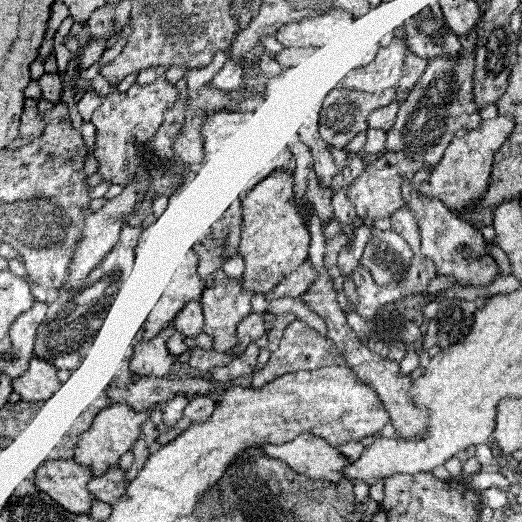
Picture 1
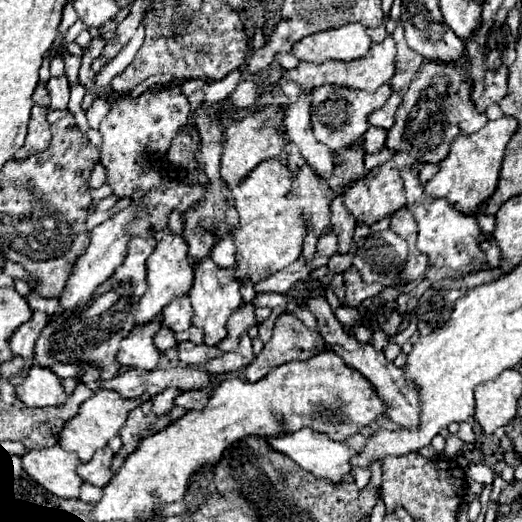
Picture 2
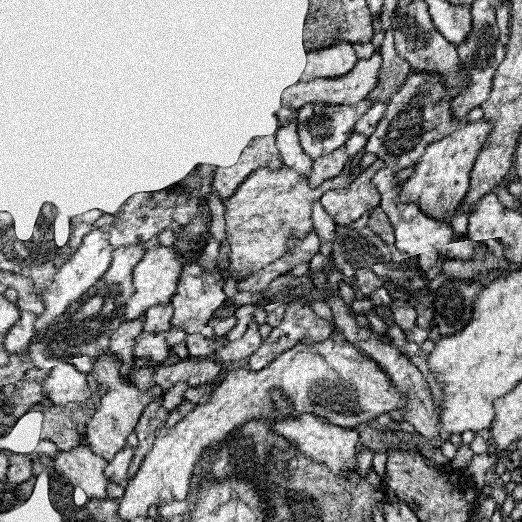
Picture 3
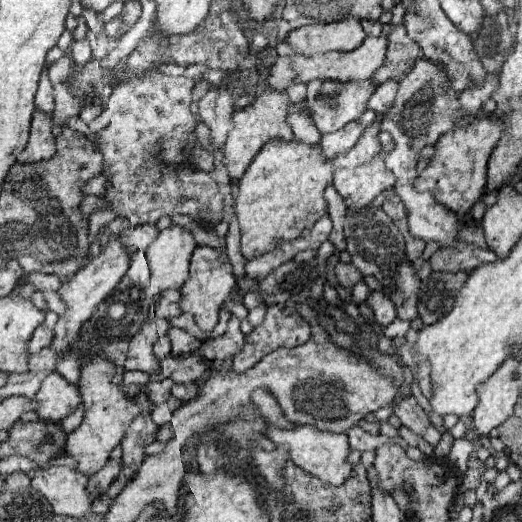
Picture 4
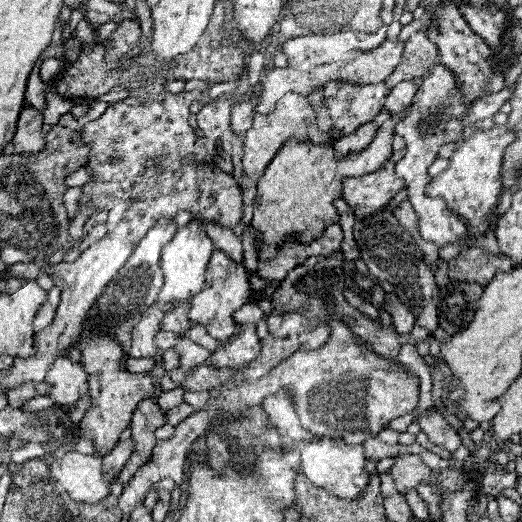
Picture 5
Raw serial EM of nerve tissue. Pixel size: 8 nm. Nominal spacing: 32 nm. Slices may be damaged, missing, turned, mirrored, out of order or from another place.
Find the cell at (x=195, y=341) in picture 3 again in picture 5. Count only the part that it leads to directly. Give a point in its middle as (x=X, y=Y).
(x=191, y=356)

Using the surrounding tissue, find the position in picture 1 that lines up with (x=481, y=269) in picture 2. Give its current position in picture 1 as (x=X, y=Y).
(x=493, y=279)

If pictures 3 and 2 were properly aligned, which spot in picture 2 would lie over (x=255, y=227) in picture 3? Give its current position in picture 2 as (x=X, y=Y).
(x=271, y=224)

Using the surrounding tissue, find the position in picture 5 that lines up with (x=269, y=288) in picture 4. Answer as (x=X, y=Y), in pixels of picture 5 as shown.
(x=286, y=290)

